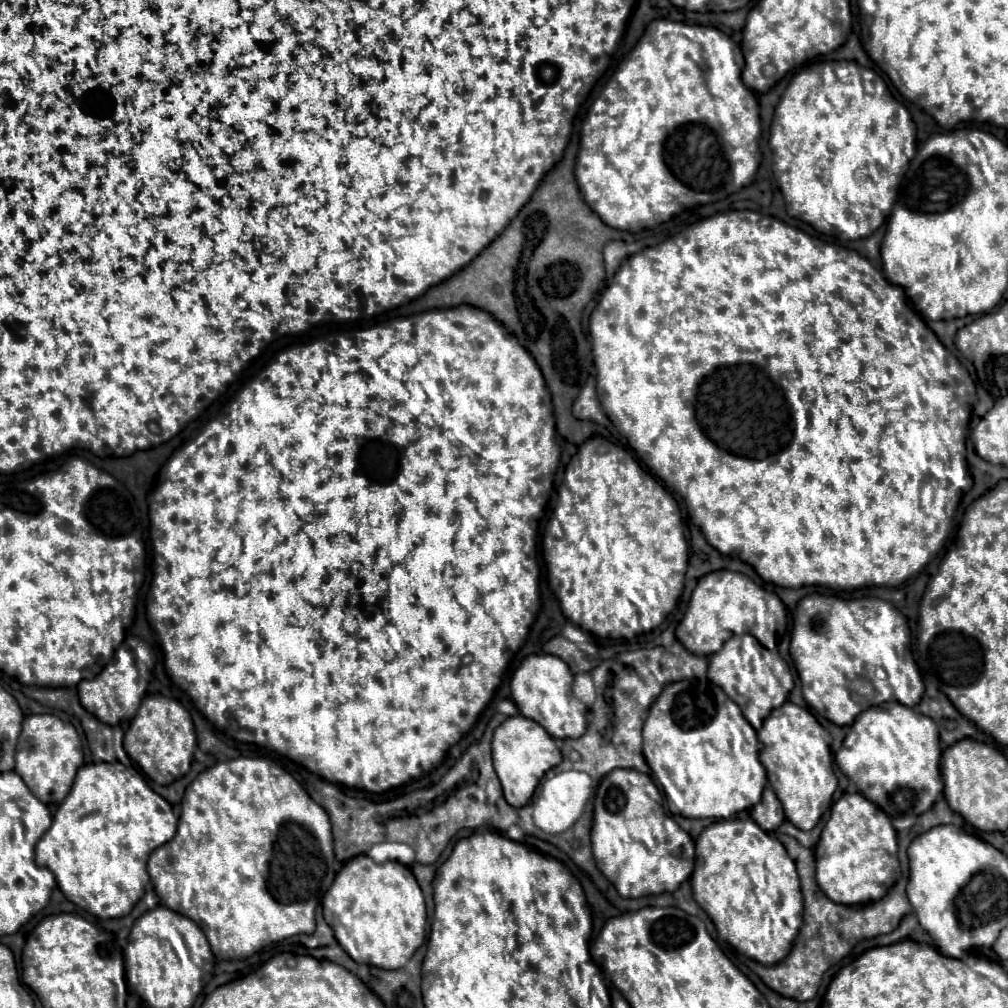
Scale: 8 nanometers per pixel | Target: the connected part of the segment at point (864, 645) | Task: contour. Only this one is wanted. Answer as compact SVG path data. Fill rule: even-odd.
M807 595L797 603L789 653L801 681L801 691L809 707L833 721L835 725L851 725L867 707L883 701L899 701L915 707L923 696L925 685L910 652L910 634L906 618L891 603L877 597L846 600L837 596ZM877 669L885 671L885 679L877 679Z

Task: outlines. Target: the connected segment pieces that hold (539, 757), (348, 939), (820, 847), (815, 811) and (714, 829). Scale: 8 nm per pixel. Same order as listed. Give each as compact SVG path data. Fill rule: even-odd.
M509 717L493 733L493 765L499 775L503 795L513 807L527 805L545 771L559 765L561 759L563 757L555 739L541 725L537 725L537 721L529 721L527 717Z
M359 855L359 857L353 857L351 861L347 861L345 867L335 877L333 885L329 887L329 891L323 899L323 915L325 915L325 921L333 927L335 939L339 941L339 945L357 963L375 965L381 969L399 969L399 967L407 965L411 955L425 941L427 915L423 921L423 905L425 905L425 901L423 901L421 887L417 885L409 867L405 867L397 861L375 863L369 855Z
M861 793L843 795L833 807L815 847L817 883L835 903L859 905L885 897L899 877L897 833L889 817Z
M787 701L779 709L773 709L757 737L763 743L759 761L767 771L767 779L775 789L787 819L799 829L813 829L821 815L831 807L831 797L837 789L829 747L831 733L819 725L809 709Z
M729 819L715 821L705 827L697 839L697 865L691 875L691 887L695 901L713 919L721 939L731 943L739 953L763 965L775 965L789 953L801 927L803 897L799 889L799 875L785 847L775 837L769 837L763 829L759 829L757 823Z

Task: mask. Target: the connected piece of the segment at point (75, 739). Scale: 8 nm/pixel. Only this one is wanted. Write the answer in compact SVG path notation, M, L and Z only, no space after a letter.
M31 715L25 719L15 755L15 771L39 801L61 803L67 797L73 785L73 777L81 765L81 739L71 723L63 723L55 715Z

